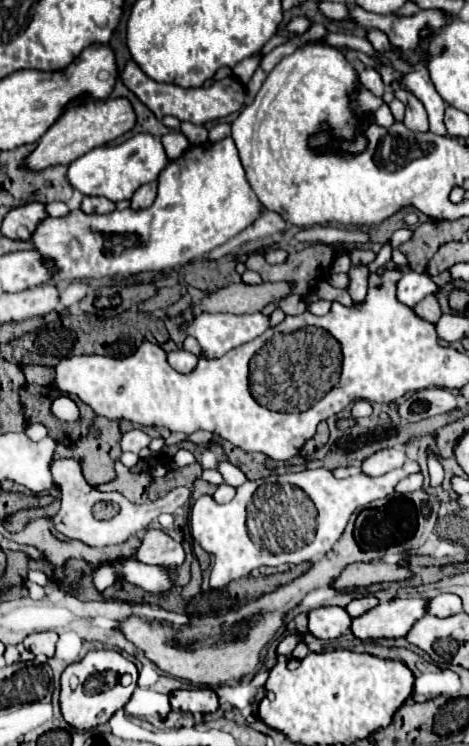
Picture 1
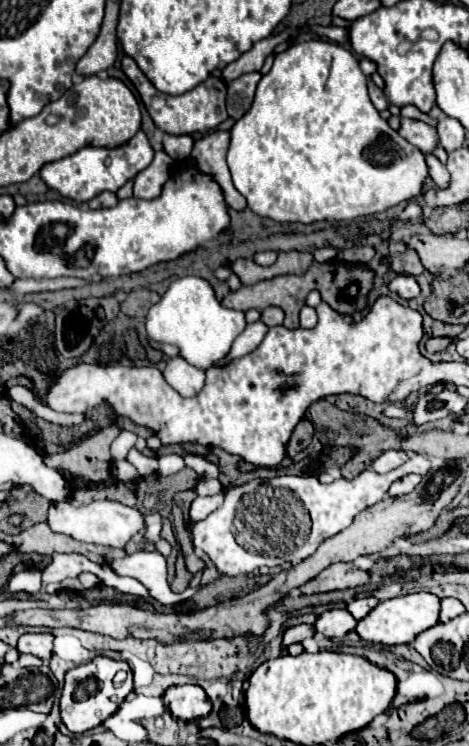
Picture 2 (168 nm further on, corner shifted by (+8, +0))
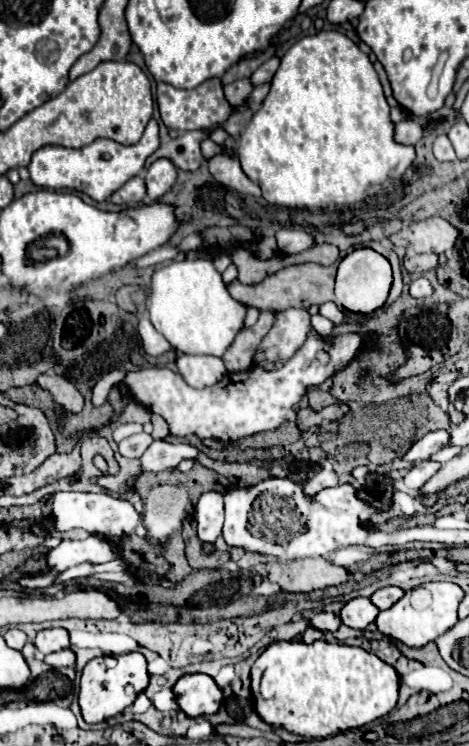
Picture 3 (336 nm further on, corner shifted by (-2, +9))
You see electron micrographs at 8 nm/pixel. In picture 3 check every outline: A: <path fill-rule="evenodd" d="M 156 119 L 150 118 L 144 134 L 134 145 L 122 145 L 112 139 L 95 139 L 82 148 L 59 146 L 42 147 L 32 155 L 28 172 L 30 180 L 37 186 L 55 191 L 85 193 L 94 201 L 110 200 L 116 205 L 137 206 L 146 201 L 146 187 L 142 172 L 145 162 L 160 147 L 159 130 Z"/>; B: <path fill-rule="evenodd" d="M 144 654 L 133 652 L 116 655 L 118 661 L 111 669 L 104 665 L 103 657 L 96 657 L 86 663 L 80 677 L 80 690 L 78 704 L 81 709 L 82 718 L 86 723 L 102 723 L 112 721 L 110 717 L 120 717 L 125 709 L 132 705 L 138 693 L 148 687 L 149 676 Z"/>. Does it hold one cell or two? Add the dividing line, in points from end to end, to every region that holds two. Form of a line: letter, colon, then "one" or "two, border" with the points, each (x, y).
A: two, border (141, 175), (129, 178), (109, 198)
B: one

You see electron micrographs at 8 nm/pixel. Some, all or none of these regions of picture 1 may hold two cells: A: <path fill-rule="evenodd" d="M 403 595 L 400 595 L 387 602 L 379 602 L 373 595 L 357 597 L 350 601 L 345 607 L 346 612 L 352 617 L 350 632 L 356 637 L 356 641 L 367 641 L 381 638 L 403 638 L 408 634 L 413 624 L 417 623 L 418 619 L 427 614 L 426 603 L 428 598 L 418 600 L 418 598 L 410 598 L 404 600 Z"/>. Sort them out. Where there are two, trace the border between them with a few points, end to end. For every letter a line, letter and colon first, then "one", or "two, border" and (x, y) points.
A: two, border (379, 603), (365, 611), (352, 619)

